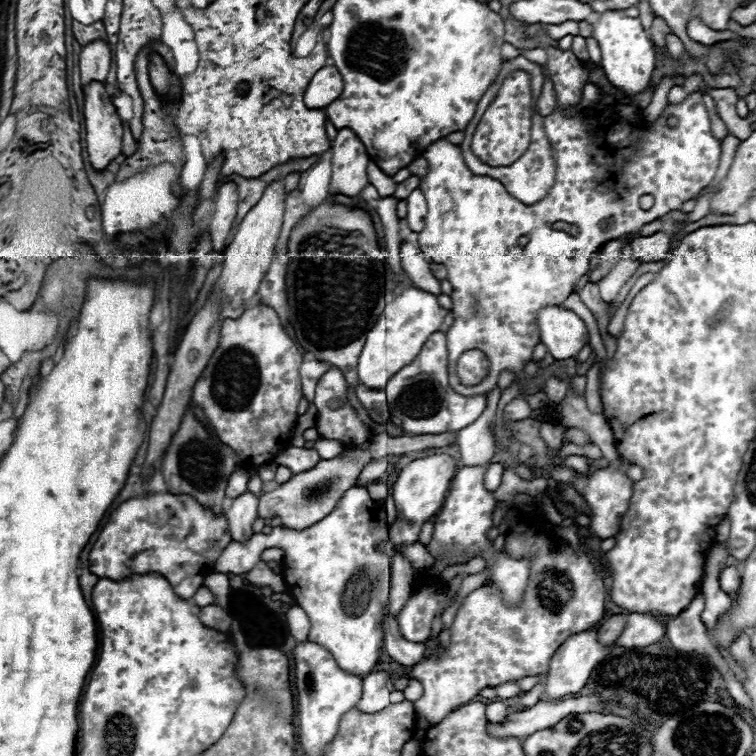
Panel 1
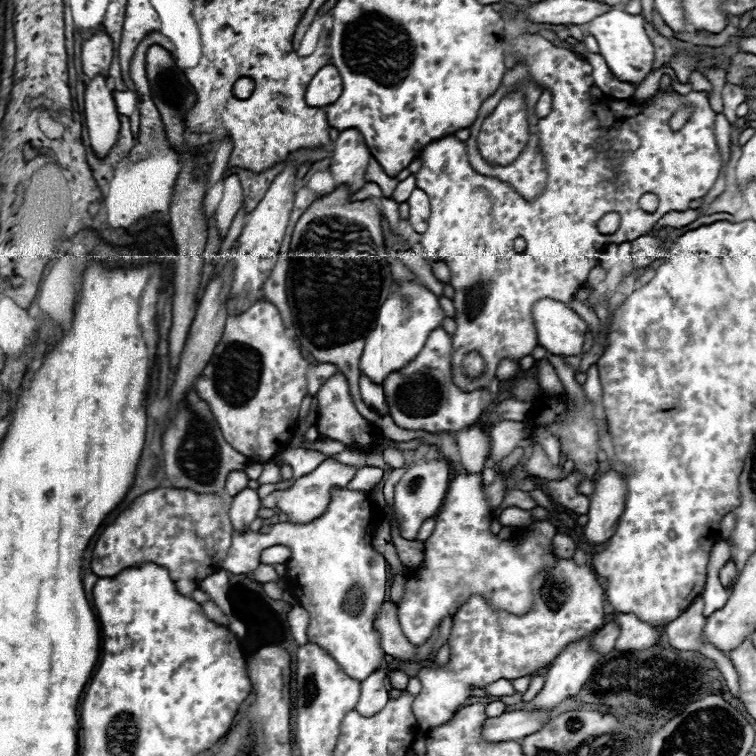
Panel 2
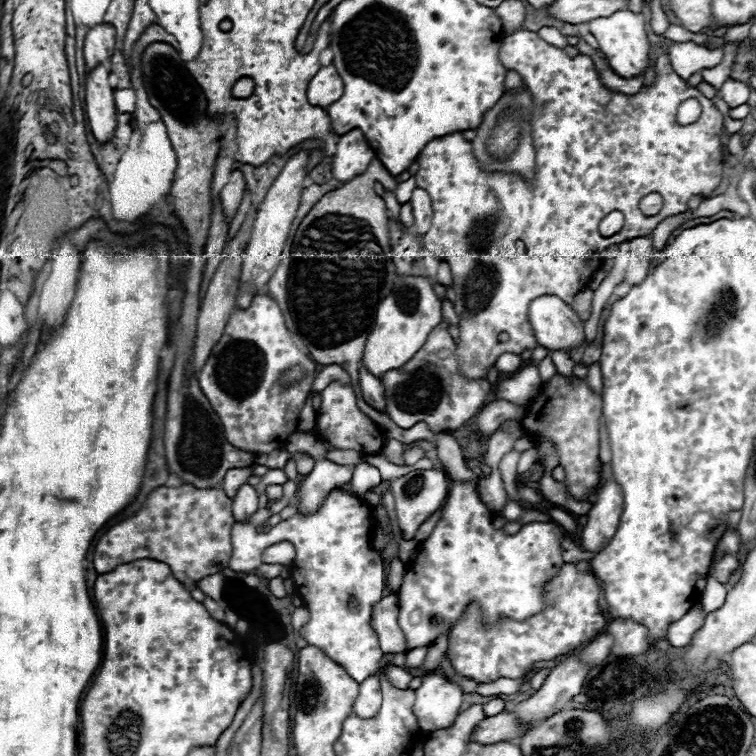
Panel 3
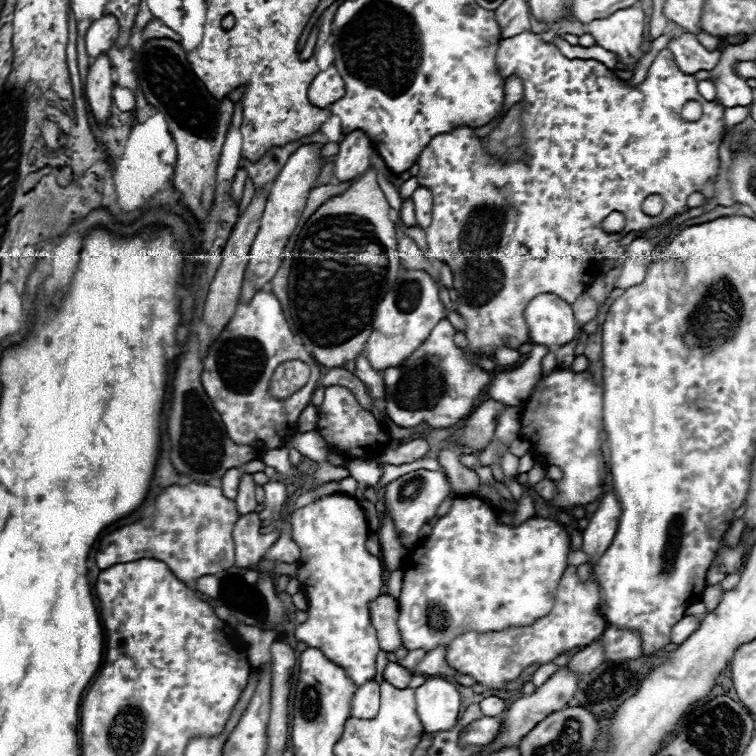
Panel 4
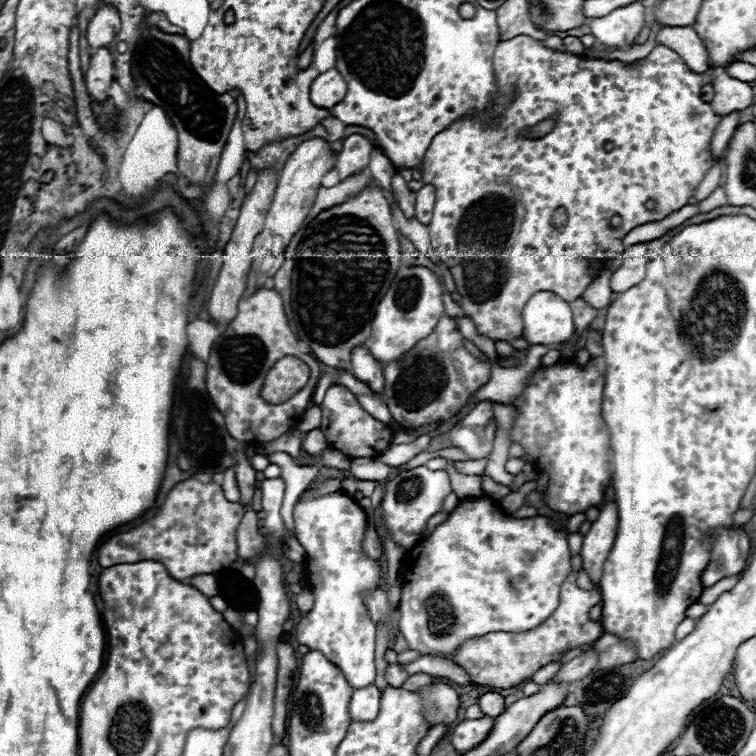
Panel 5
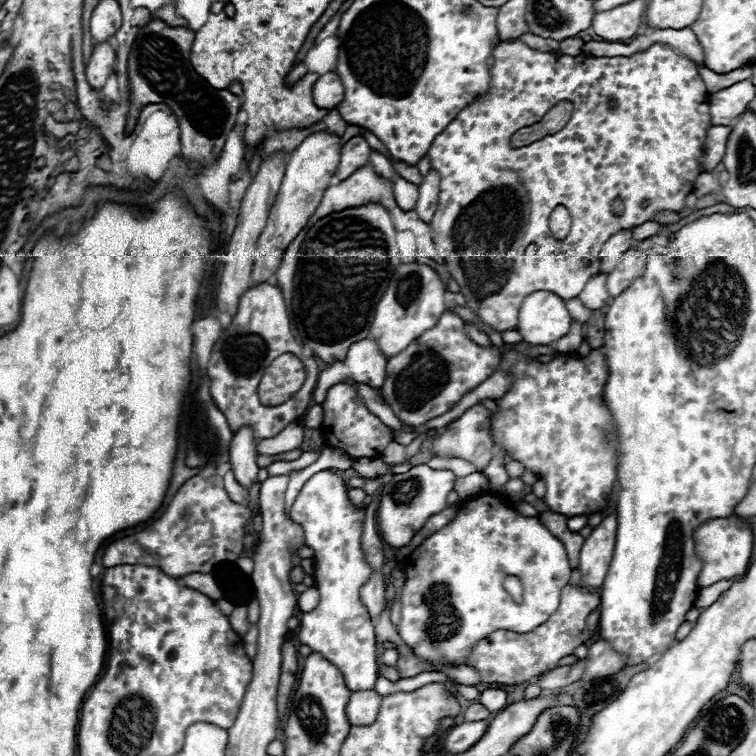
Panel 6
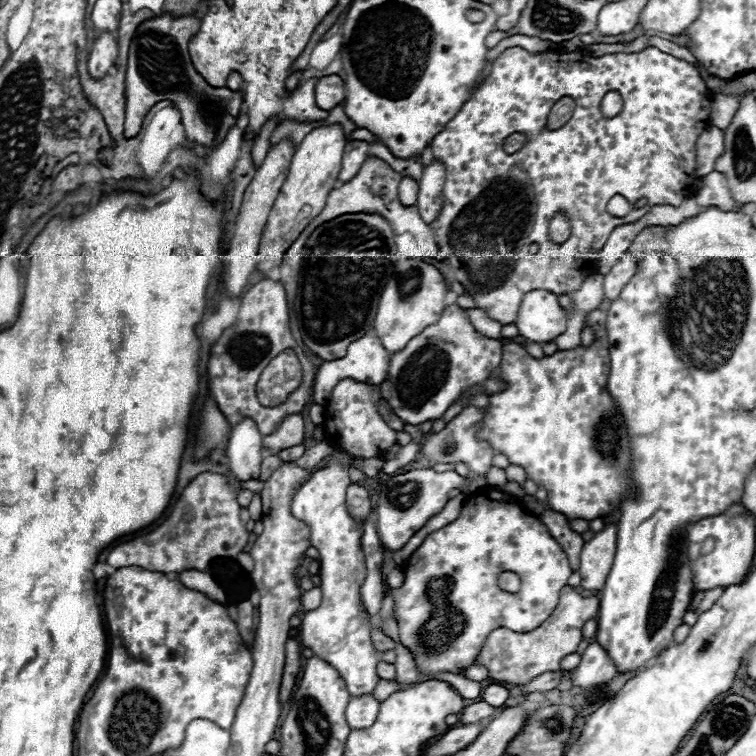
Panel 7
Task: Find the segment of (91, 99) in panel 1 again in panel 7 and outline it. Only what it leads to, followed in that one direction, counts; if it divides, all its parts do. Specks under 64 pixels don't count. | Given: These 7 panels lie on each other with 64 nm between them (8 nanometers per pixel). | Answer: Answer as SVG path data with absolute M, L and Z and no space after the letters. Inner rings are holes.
M102 32L96 42L94 48L90 52L88 58L88 72L94 78L102 78L108 74L108 68L114 64L118 56L118 42L110 32Z

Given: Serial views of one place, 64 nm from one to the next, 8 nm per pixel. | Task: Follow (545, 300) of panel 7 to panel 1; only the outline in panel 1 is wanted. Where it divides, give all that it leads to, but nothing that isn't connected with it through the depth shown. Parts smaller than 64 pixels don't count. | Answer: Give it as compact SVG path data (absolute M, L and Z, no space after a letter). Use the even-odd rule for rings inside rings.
M544 306L536 314L536 322L540 330L540 342L556 360L576 356L588 342L588 330L572 310Z

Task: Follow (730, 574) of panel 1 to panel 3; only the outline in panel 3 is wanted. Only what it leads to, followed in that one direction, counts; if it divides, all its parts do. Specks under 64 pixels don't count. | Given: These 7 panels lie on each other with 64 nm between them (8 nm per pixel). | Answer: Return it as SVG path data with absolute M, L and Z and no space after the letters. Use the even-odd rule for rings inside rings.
M724 554L724 556L712 566L712 576L714 576L718 582L726 584L726 582L728 582L728 576L730 576L738 566L740 566L740 562L738 562L738 556L736 556L736 554Z

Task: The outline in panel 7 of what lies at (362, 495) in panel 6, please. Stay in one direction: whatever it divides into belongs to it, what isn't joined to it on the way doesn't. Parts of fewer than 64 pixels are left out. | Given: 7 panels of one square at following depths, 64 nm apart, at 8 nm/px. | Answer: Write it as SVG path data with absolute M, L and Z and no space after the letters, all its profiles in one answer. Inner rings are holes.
M352 482L346 490L346 506L348 506L348 512L350 516L356 520L356 522L366 522L366 518L370 516L372 512L372 500L370 500L370 492L360 486L358 482Z

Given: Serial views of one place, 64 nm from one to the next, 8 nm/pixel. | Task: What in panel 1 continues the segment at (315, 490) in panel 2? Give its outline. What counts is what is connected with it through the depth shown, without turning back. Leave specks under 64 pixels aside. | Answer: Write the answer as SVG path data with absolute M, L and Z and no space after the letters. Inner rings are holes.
M450 432L402 436L402 438L390 438L388 434L378 434L378 436L370 438L366 444L346 450L338 458L320 460L312 470L296 474L288 482L280 484L280 488L262 494L260 504L258 504L258 516L260 518L278 516L284 526L294 528L294 530L304 530L334 510L336 502L342 498L342 494L348 488L354 486L354 482L358 480L358 474L372 458L382 458L382 456L390 456L390 454L400 456L400 454L408 454L408 452L416 452L416 450L424 450L424 448L442 448L442 446L450 446L450 444L454 444L454 434L450 434Z

